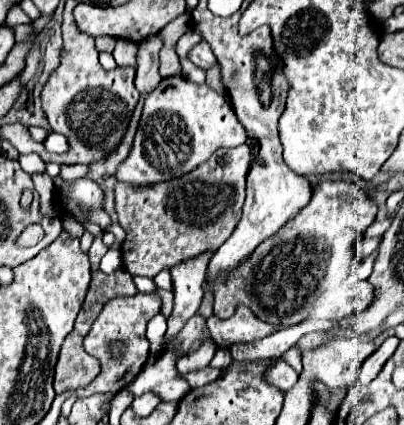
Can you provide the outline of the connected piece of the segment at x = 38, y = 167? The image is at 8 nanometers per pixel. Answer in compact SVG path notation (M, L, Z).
M36 153L29 155L20 155L18 158L21 168L28 174L46 173L45 164Z

